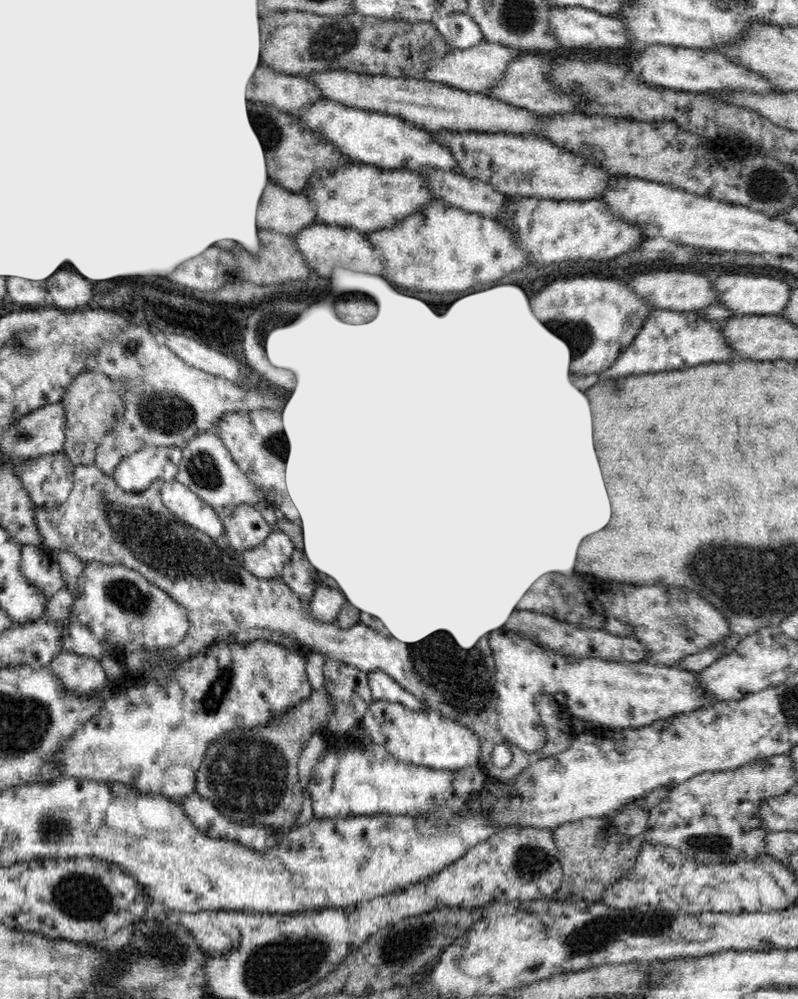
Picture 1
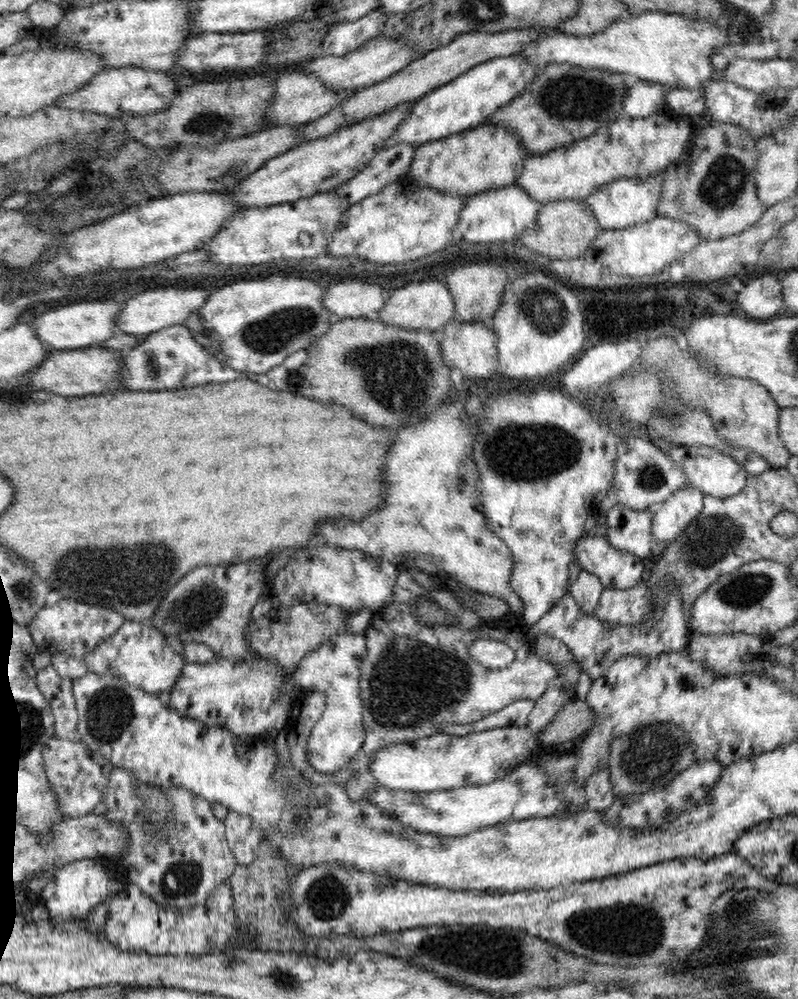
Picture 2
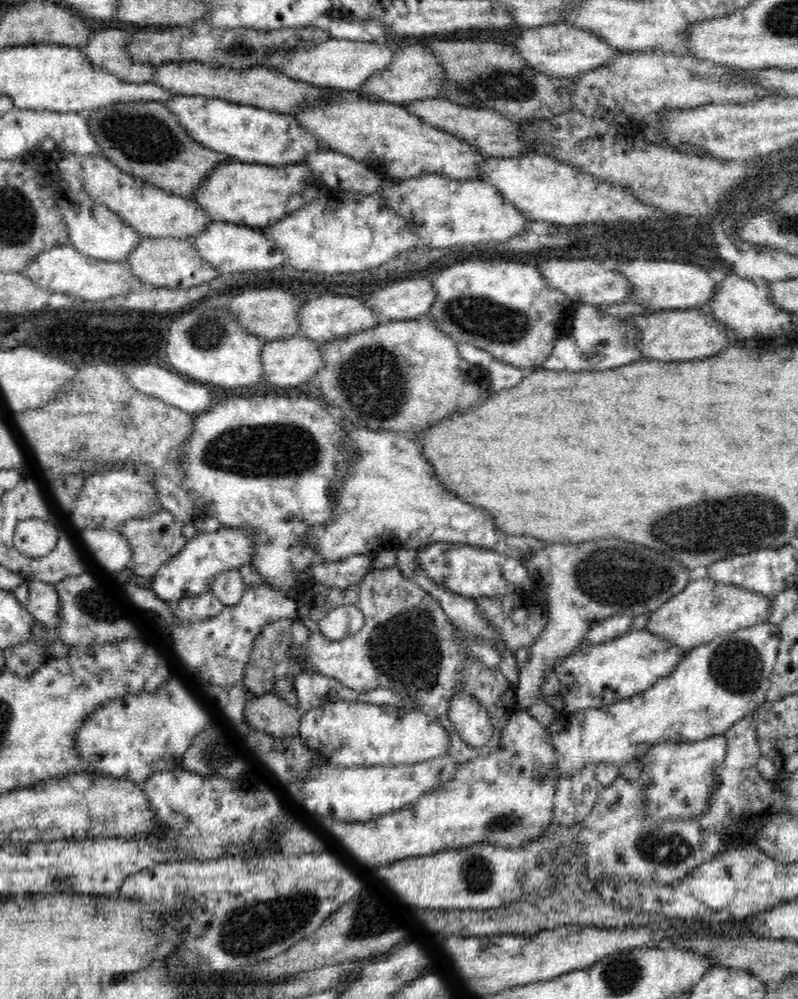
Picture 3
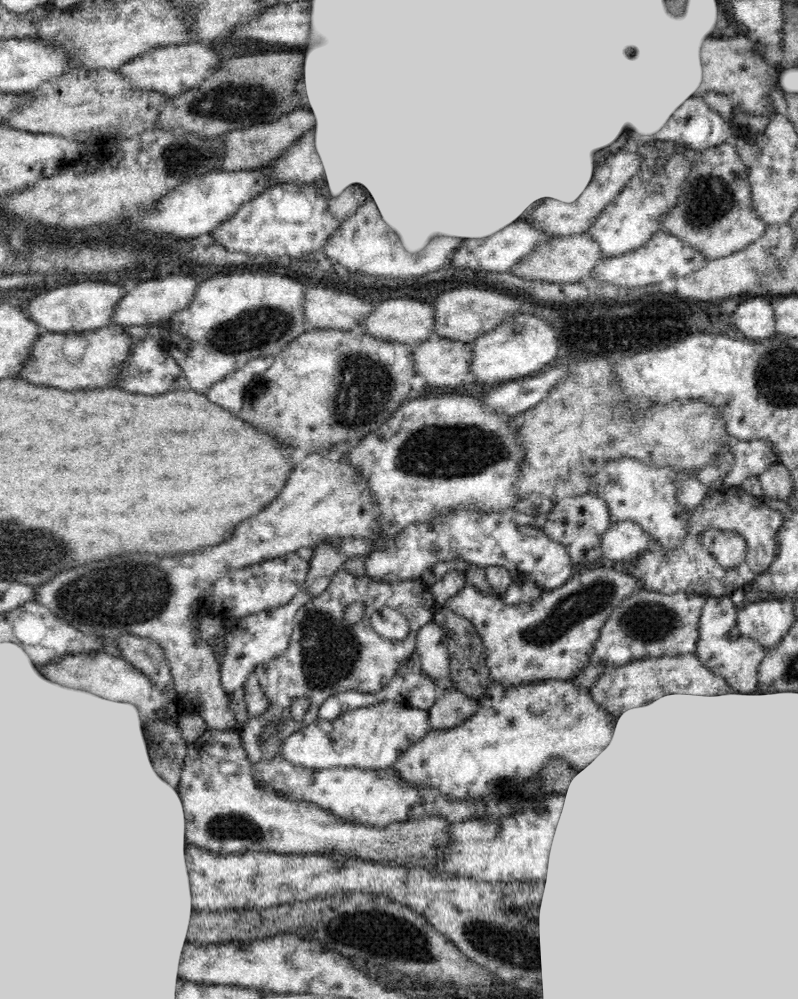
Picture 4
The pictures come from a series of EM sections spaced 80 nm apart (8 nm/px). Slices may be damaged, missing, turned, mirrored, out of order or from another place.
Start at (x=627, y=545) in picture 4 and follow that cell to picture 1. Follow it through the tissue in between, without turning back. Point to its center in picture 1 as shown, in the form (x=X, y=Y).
(x=176, y=498)

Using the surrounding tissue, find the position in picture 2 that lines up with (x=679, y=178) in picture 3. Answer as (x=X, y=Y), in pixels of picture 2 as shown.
(x=51, y=225)

